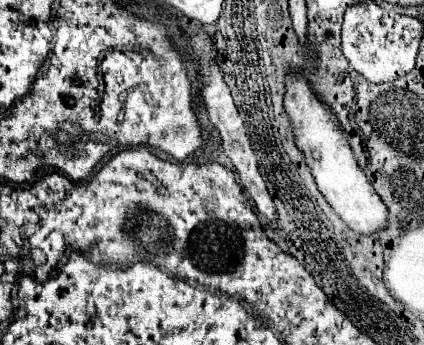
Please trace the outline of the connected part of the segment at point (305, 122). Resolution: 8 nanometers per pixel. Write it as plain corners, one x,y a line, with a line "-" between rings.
287,78
285,110
295,128
295,142
305,154
305,160
315,176
317,188
327,198
331,208
339,214
339,218
359,234
373,234
375,230
383,228
387,222
385,204
373,192
365,174
357,166
347,140
341,136
341,126
337,124
335,114
315,98
307,80

